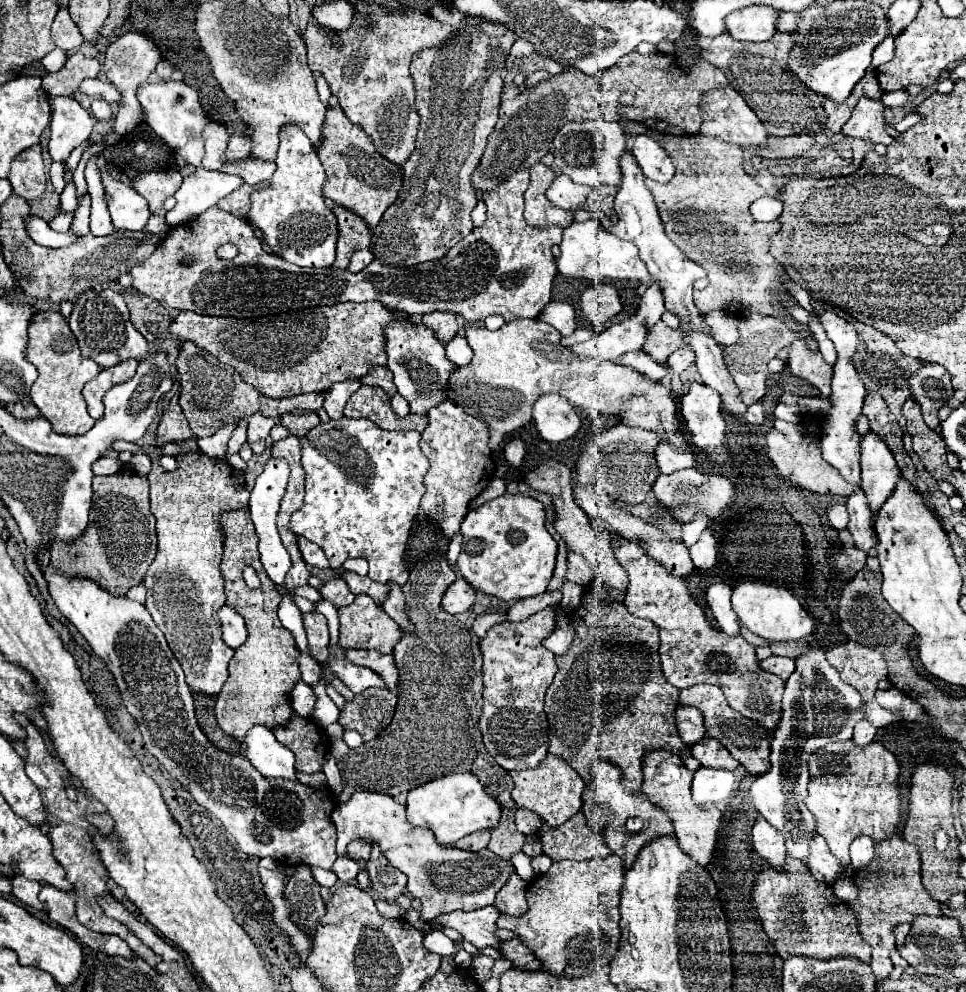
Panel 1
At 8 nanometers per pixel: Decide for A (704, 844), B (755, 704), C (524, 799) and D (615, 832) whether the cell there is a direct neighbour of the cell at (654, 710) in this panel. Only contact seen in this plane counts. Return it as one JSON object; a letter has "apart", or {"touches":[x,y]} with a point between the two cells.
{"A":{"touches":[652,751]},"B":{"touches":[658,640]},"C":{"touches":[570,766]},"D":{"touches":[619,771]}}

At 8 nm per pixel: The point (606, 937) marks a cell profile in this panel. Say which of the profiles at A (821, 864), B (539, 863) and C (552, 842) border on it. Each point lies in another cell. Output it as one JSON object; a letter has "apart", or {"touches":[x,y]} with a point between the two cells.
{"A":"apart","B":{"touches":[546,871]},"C":{"touches":[580,860]}}

